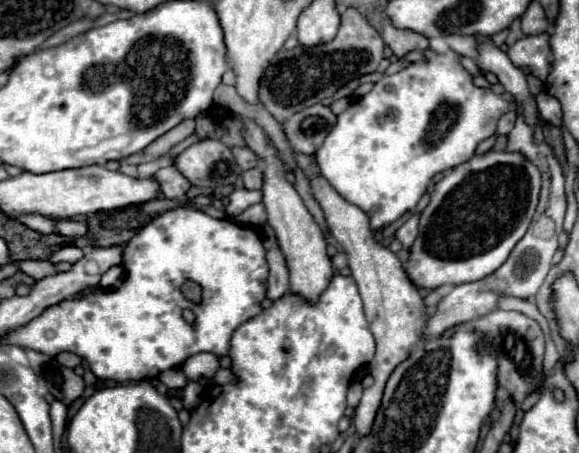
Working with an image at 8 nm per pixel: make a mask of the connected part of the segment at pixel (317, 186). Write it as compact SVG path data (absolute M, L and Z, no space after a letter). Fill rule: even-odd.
M294 153L294 163L308 177L310 193L320 203L332 237L342 245L342 249L348 255L350 271L352 271L352 277L360 289L360 297L364 301L364 313L366 313L366 319L370 323L370 331L376 339L376 355L370 361L370 375L374 377L374 383L372 383L372 387L364 389L360 405L356 407L354 417L352 417L356 433L360 437L366 437L372 429L376 411L380 407L384 385L386 385L388 377L392 375L394 367L398 363L402 363L410 355L410 349L422 339L422 333L426 329L426 321L430 317L430 309L424 305L424 299L418 293L418 287L410 281L400 259L390 249L386 249L384 245L380 245L374 239L374 233L372 233L370 223L368 223L368 215L360 207L348 203L342 195L338 195L334 191L334 187L320 175L316 157L304 155L304 153Z

